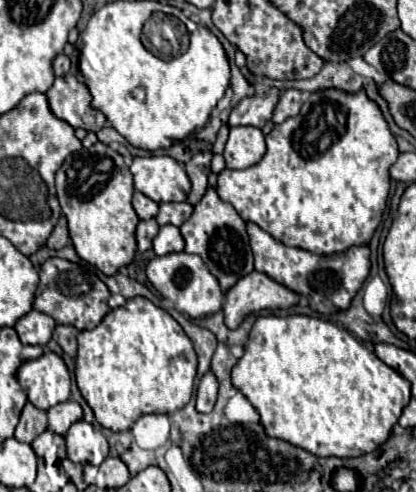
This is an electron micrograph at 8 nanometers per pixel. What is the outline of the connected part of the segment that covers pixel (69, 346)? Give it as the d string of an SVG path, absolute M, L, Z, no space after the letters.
M57 326L53 332L53 340L63 348L65 354L69 354L71 358L77 354L77 328L73 326Z

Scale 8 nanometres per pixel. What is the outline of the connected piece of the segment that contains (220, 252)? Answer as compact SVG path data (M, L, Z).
M213 188L205 192L205 198L195 206L191 218L181 226L181 234L185 238L185 252L199 254L211 274L219 280L221 290L229 290L243 274L253 272L253 254L249 246L249 236L245 230L245 222L235 212L231 204L225 204Z

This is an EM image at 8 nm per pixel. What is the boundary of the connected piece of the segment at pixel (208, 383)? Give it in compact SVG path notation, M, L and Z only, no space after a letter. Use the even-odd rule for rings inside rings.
M207 372L197 388L197 410L203 414L211 412L215 400L217 400L217 378L213 378L213 374Z

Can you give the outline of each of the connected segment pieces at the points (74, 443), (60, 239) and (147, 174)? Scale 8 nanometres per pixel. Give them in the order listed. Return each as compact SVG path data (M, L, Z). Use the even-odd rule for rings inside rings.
M79 420L67 432L67 456L77 464L99 466L109 454L105 436L89 422Z
M61 216L59 222L57 222L57 226L55 226L55 230L53 230L53 234L51 234L49 240L47 240L47 248L51 248L51 250L61 250L63 246L67 246L67 242L69 242L67 220L65 220L65 216Z
M171 156L135 158L131 166L135 190L155 202L185 202L191 182L185 166Z

